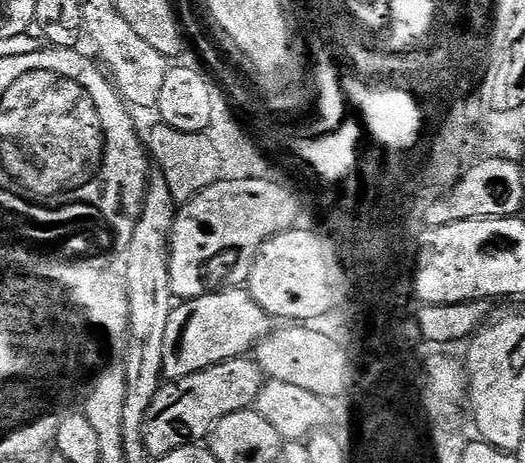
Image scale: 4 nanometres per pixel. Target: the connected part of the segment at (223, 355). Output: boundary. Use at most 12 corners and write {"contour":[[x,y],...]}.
{"contour":[[245,288],[175,304],[162,376],[249,354],[271,316]]}

